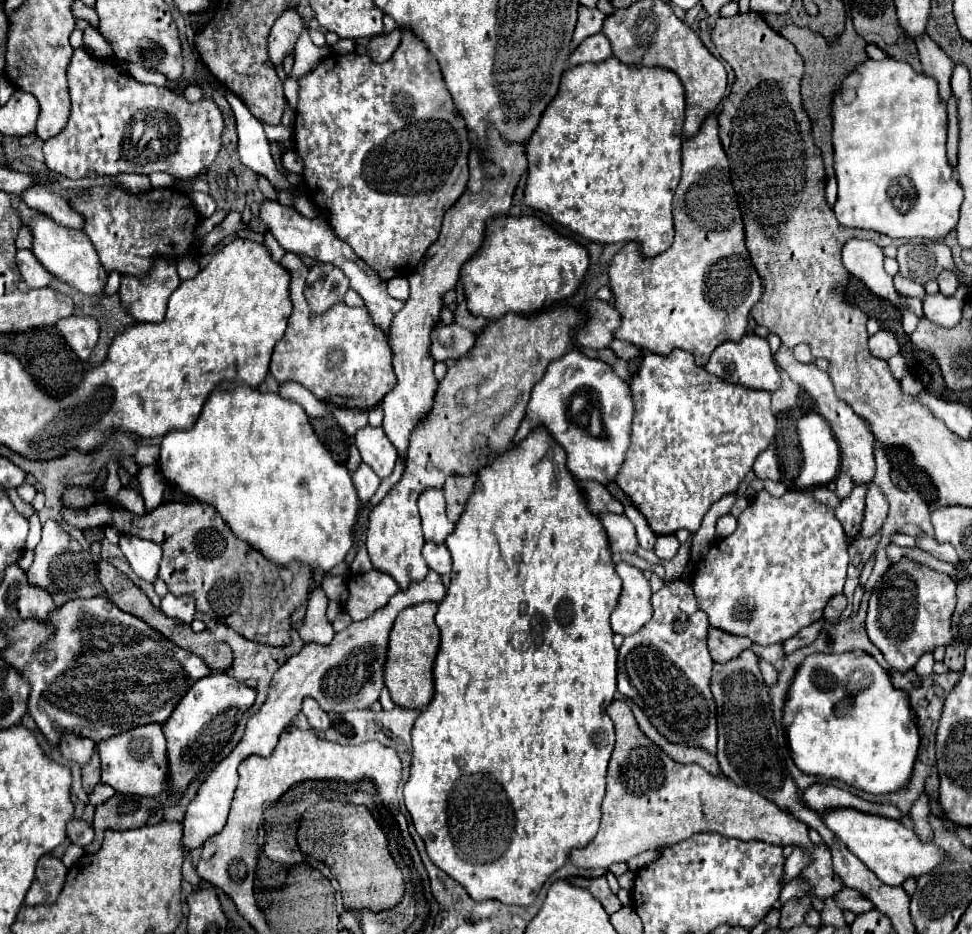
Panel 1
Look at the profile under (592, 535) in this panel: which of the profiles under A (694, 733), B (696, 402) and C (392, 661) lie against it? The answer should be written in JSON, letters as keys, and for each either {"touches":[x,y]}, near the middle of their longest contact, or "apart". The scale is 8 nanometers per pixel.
{"A":{"touches":[616,670]},"B":"apart","C":{"touches":[434,657]}}

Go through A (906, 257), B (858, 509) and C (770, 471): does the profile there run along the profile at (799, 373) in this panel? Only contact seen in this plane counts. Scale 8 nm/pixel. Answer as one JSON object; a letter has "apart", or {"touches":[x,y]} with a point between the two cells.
{"A":"apart","B":{"touches":[853,488]},"C":"apart"}

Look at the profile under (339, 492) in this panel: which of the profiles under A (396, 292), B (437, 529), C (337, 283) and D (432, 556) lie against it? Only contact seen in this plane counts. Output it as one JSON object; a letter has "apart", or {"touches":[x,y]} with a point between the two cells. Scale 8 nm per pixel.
{"A":"apart","B":"apart","C":"apart","D":"apart"}

